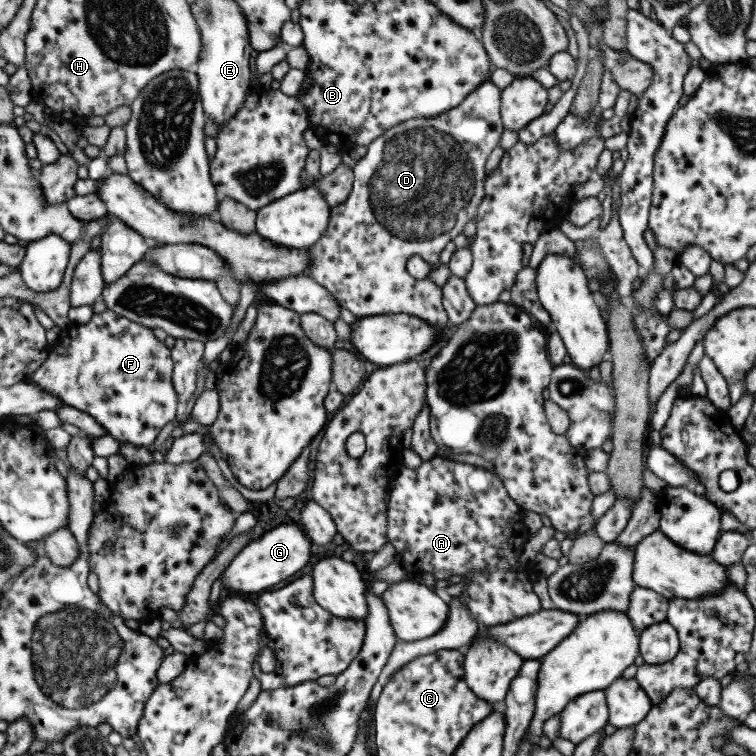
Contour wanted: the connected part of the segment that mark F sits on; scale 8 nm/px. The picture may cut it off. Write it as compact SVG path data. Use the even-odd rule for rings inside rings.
M106 310L94 314L87 324L68 324L58 344L52 346L50 354L32 374L28 384L34 384L40 390L60 398L64 405L94 417L107 430L107 434L119 442L148 447L153 444L160 430L175 419L178 410L178 396L172 384L172 373L171 348L156 338L152 329Z

